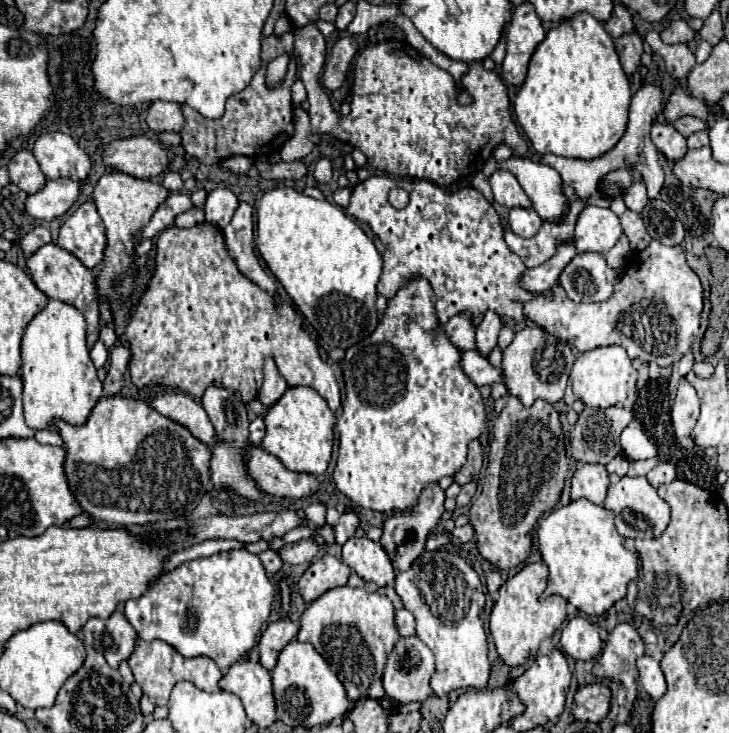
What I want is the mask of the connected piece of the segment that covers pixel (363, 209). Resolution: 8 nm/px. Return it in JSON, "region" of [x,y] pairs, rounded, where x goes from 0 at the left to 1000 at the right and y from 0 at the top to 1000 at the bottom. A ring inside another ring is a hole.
{"region":[[[508,240],[505,246],[488,251],[475,289],[494,303],[505,303],[510,317],[529,336],[527,349],[524,349],[527,366],[524,366],[524,377],[519,385],[519,401],[538,407],[543,396],[554,390],[557,379],[579,377],[593,387],[598,398],[598,426],[601,426],[604,442],[612,442],[620,431],[636,423],[645,423],[650,428],[650,442],[658,442],[667,423],[678,423],[686,431],[694,428],[705,439],[713,439],[722,434],[716,426],[716,417],[719,412],[733,407],[733,401],[711,390],[711,379],[722,368],[722,363],[708,347],[697,341],[691,330],[686,297],[680,286],[675,284],[675,278],[656,259],[634,256],[628,262],[612,262],[587,246],[560,248],[560,246],[538,246],[532,240]],[[540,254],[554,256],[562,265],[562,276],[551,286],[543,286],[532,278],[532,262]]]}

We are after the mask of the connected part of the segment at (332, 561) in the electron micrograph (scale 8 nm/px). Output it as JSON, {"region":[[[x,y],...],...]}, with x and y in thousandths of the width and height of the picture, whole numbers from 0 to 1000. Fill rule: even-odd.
{"region":[[[444,756],[439,764],[428,767],[425,775],[414,783],[412,810],[414,810],[417,821],[425,824],[436,813],[450,808],[453,802],[475,799],[477,789],[480,789],[480,775],[469,764],[464,764],[453,756]]]}

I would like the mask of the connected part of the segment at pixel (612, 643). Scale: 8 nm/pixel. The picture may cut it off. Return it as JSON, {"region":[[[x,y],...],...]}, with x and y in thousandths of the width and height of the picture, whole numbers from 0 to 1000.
{"region":[[[853,849],[837,862],[812,917],[818,925],[848,925],[859,939],[864,939],[870,936],[870,922],[875,928],[875,914],[870,914],[870,906],[881,892],[883,873],[867,851]]]}

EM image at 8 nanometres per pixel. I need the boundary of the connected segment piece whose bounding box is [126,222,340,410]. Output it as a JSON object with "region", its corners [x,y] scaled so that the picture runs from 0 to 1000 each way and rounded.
{"region":[[[285,303],[263,311],[233,308],[219,317],[214,341],[211,377],[173,447],[173,458],[181,469],[178,513],[184,527],[239,529],[274,546],[288,524],[302,524],[329,535],[332,546],[343,548],[359,527],[359,491],[362,486],[373,486],[395,527],[425,527],[450,548],[453,559],[466,554],[466,527],[458,505],[439,491],[436,472],[425,456],[414,450],[414,434],[409,426],[387,407],[381,409],[357,396],[324,366],[324,357],[310,341],[307,322],[296,308]]]}

